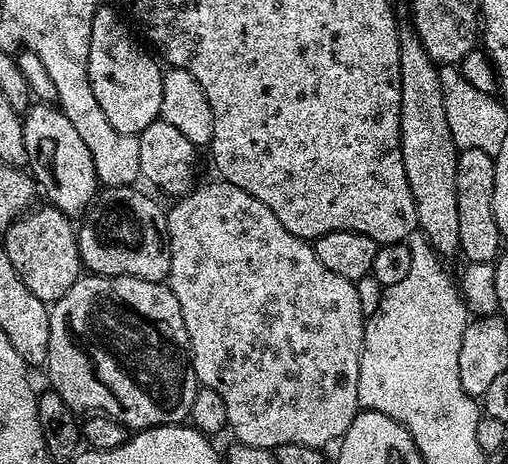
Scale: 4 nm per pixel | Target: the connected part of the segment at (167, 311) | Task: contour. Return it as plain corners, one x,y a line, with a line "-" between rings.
83,274
72,285
72,289
68,289
68,293
64,293
64,297
60,297
53,303
50,307
50,336
48,337
48,357
44,364
44,371
50,374
49,386
52,390
60,393
60,397
64,397
64,401
76,413
107,415
120,421
127,429
181,424
189,416
192,401
200,386
198,379
194,376
194,367
190,363
190,344
186,342
186,330
184,329
184,317
180,313
180,301
176,301
170,286
165,282
153,283
123,275

